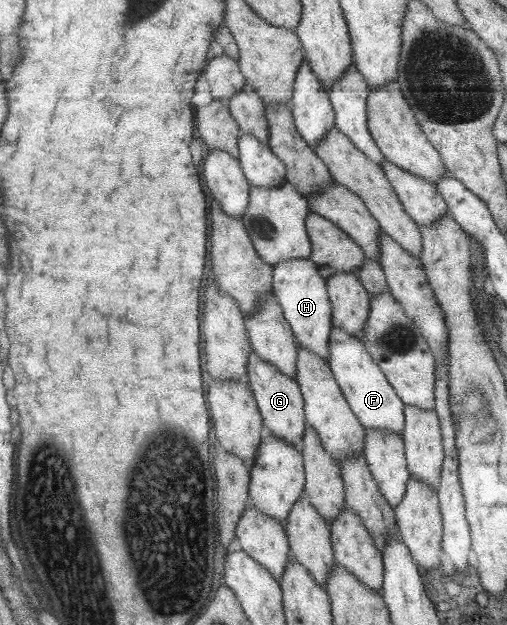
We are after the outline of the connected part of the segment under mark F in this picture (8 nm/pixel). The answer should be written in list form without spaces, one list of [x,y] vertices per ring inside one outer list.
[[[339,327],[329,333],[329,361],[327,362],[354,415],[367,429],[381,429],[402,435],[405,427],[405,404],[391,386],[383,370],[373,361],[361,337],[355,337]]]

